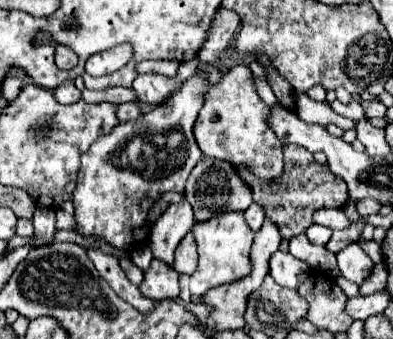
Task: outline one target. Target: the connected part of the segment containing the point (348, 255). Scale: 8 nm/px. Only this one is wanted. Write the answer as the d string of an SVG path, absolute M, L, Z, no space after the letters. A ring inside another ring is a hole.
M358 243L344 247L336 257L338 257L338 269L348 281L362 285L370 279L374 261L364 253L364 249Z

